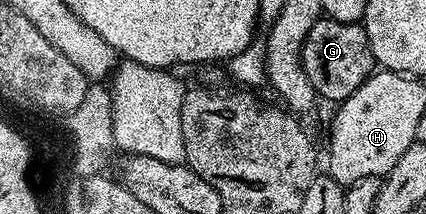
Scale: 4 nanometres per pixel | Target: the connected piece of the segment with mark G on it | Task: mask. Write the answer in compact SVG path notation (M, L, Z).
M321 18L317 24L310 26L310 34L306 34L304 45L300 47L300 62L317 97L321 101L333 102L350 98L350 94L354 94L354 90L358 90L362 82L372 77L377 67L374 54L370 50L370 38L366 38L363 23L347 24L327 18Z

